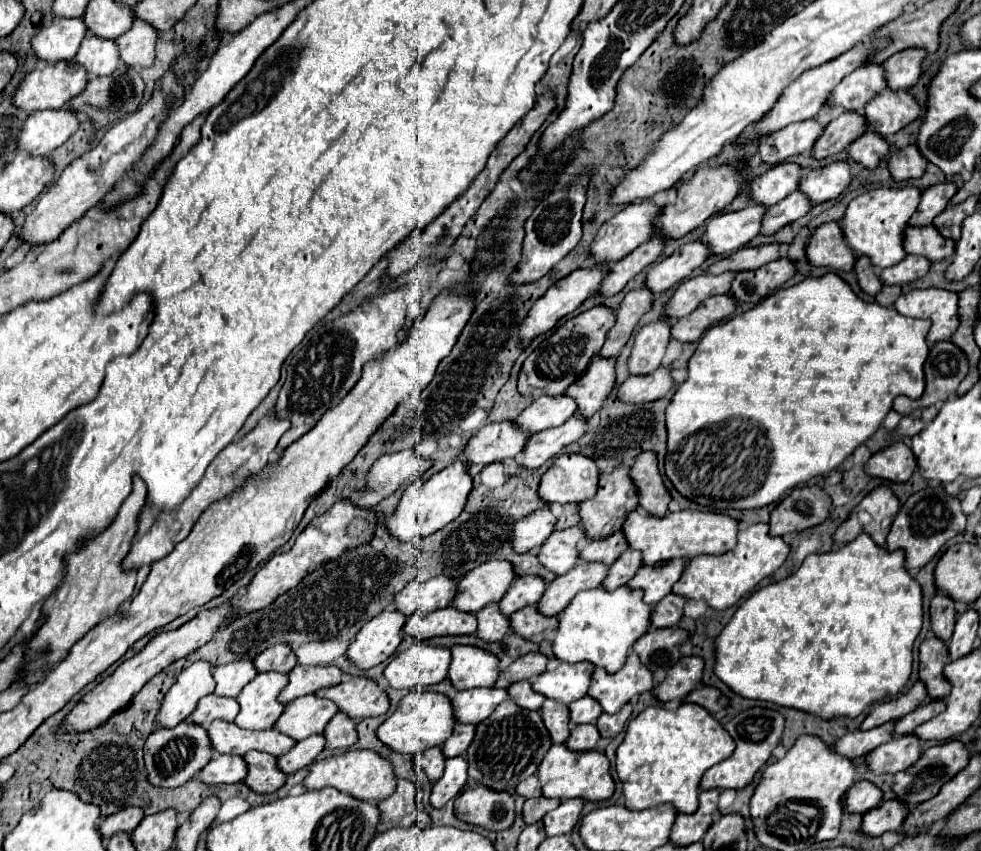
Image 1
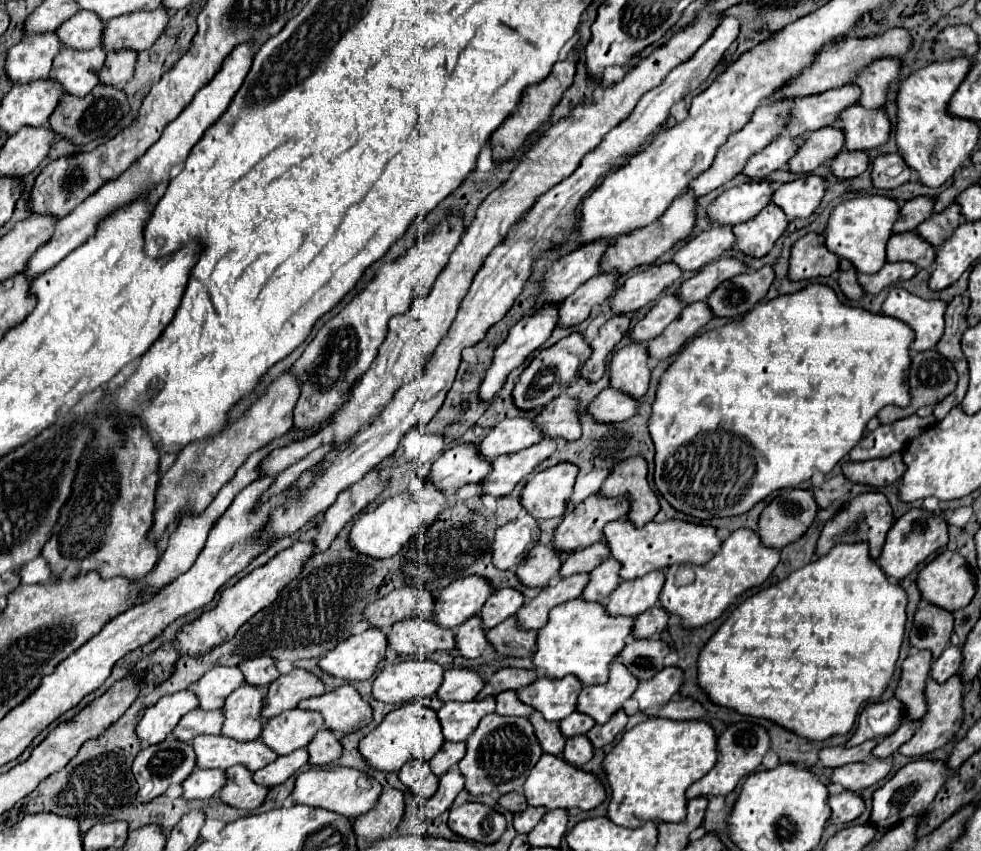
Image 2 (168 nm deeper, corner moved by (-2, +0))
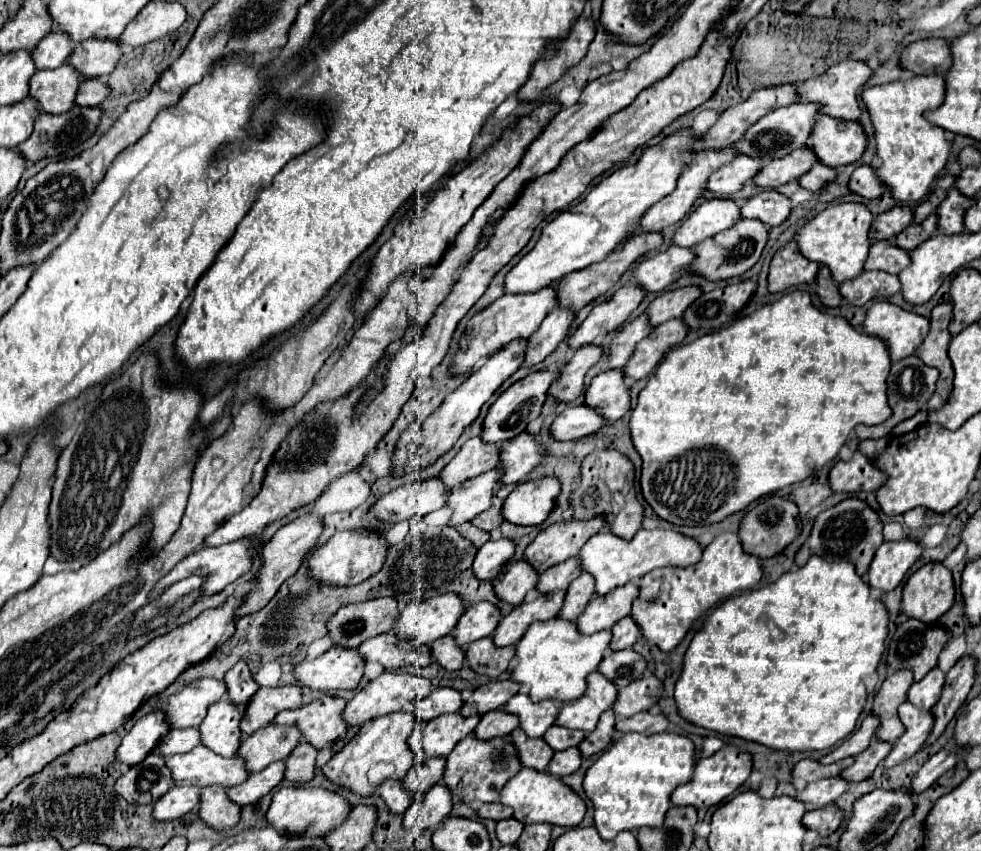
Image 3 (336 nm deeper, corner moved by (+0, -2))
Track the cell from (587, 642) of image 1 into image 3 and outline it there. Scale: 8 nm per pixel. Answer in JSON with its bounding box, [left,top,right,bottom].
[510,618,608,702]

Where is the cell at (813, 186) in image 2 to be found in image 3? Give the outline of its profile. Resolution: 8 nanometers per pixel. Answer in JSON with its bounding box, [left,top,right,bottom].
[740,190,790,228]

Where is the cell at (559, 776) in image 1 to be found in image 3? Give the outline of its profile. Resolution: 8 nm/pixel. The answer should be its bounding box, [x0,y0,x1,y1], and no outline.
[500,768,586,828]

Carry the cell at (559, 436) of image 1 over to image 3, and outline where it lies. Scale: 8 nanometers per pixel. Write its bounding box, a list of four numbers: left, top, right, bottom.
[446,468,500,526]

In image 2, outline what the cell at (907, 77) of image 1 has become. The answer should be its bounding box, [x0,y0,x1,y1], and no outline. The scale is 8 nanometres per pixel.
[856,58,902,108]

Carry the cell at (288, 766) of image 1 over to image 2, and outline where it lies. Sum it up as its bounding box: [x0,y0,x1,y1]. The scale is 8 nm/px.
[252,748,308,788]

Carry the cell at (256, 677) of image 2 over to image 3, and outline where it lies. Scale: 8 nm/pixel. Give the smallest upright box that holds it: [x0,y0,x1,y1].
[224,662,258,706]

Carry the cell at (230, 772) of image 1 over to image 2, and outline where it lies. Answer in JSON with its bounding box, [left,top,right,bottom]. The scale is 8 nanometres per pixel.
[184,768,226,798]

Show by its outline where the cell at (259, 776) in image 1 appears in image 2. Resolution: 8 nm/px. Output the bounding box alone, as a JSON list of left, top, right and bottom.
[220,764,270,810]

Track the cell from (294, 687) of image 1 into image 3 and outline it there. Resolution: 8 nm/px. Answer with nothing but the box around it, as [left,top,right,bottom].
[240,686,302,734]

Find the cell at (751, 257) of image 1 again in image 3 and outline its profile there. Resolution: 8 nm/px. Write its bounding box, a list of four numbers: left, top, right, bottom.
[646,286,700,328]

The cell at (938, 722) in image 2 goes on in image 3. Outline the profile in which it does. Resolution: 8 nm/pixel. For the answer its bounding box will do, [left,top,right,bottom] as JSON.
[884,702,932,768]

